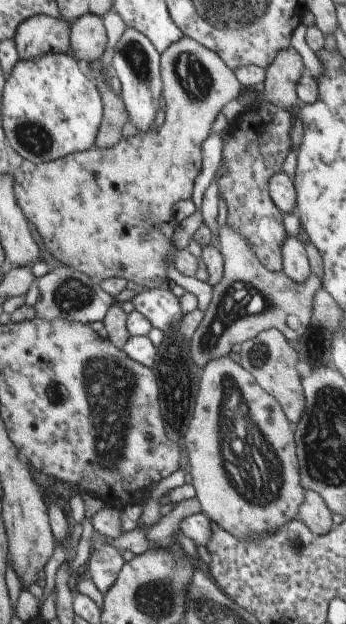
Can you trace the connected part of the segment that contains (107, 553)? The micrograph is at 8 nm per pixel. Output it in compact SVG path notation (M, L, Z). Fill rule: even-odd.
M103 545L89 553L88 563L86 563L88 575L101 594L106 593L108 587L114 583L124 562L113 546Z

